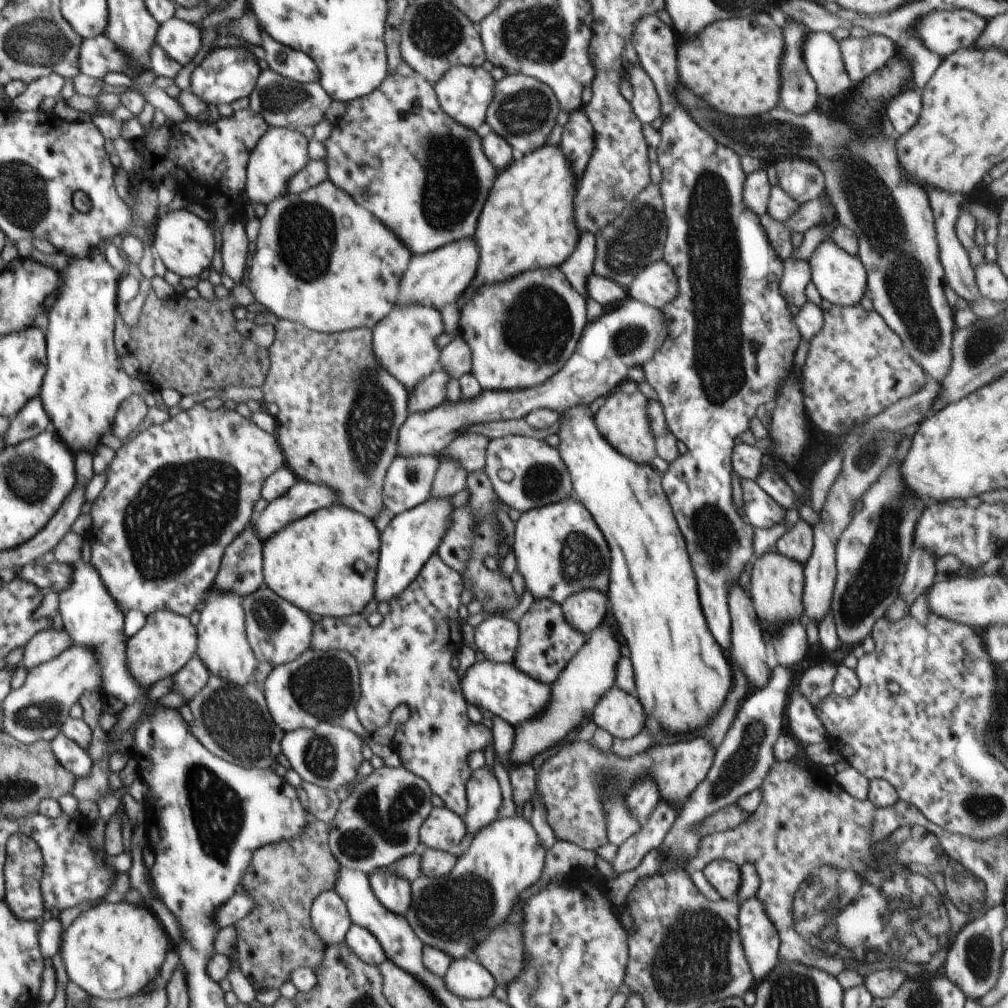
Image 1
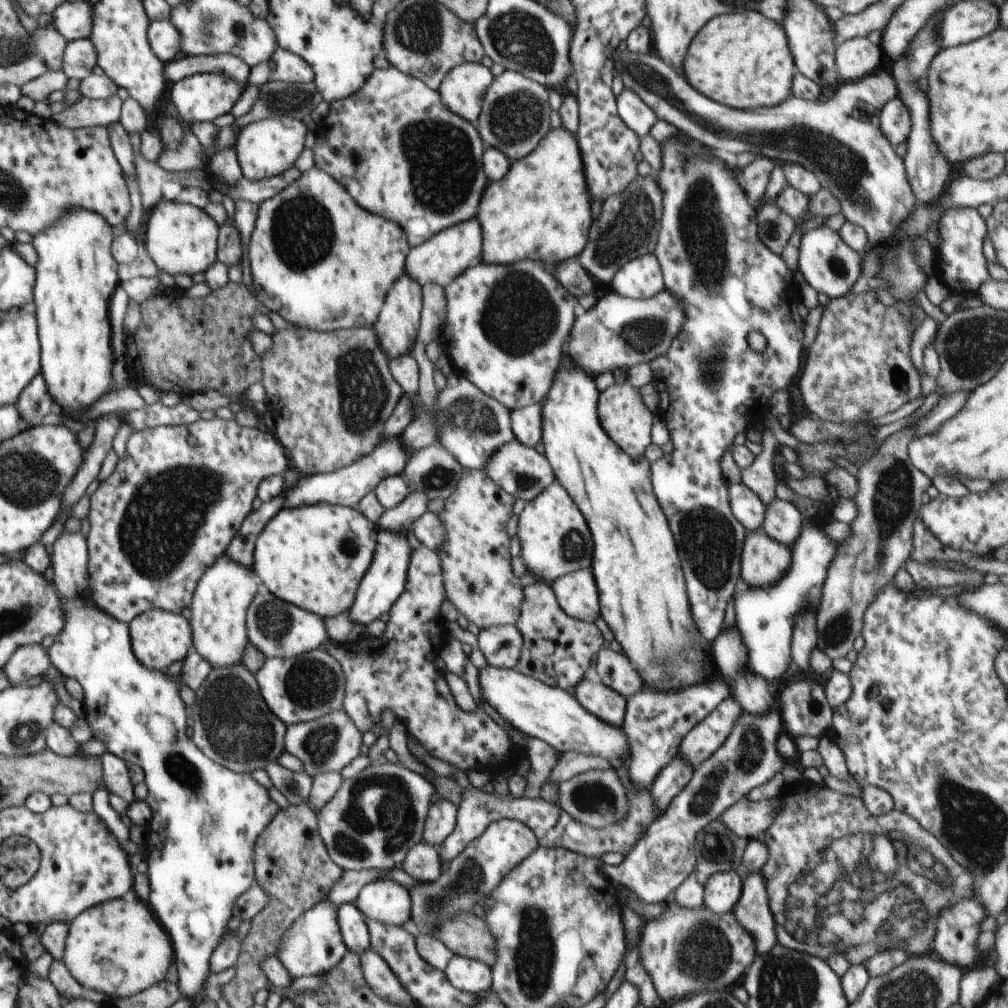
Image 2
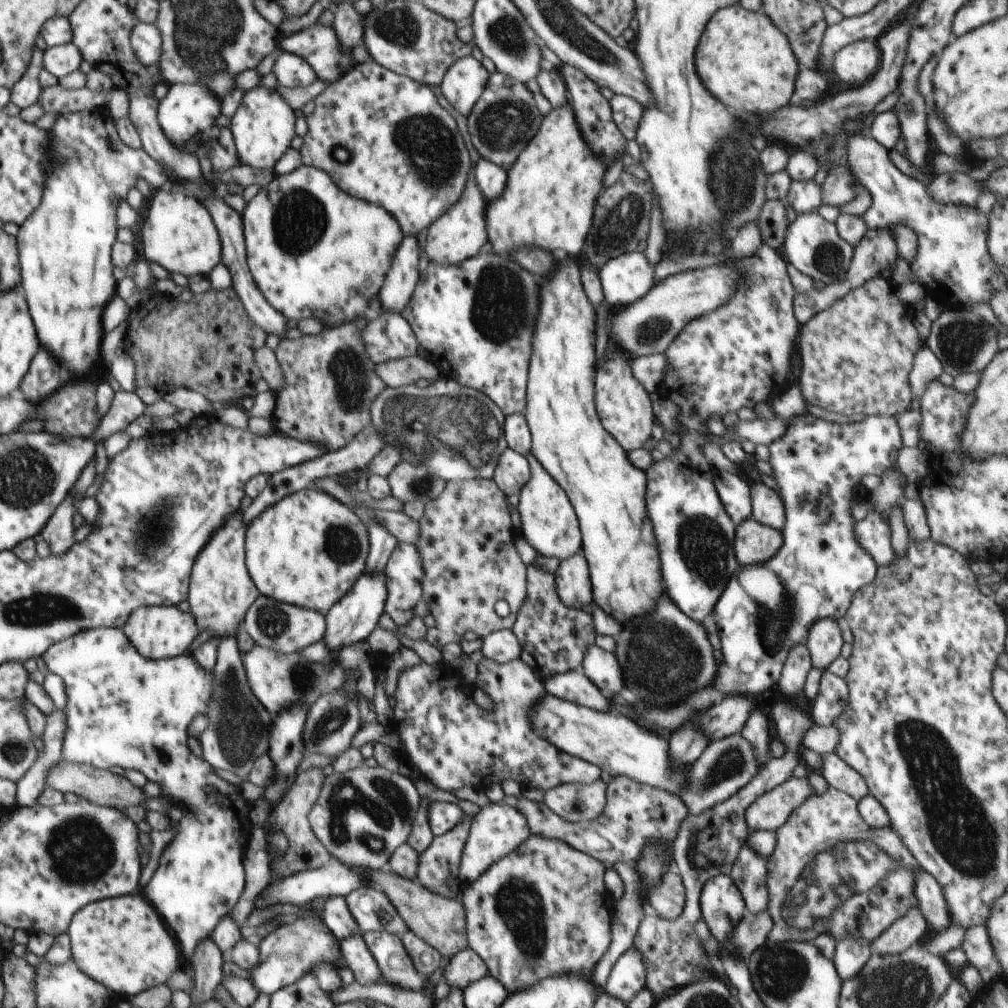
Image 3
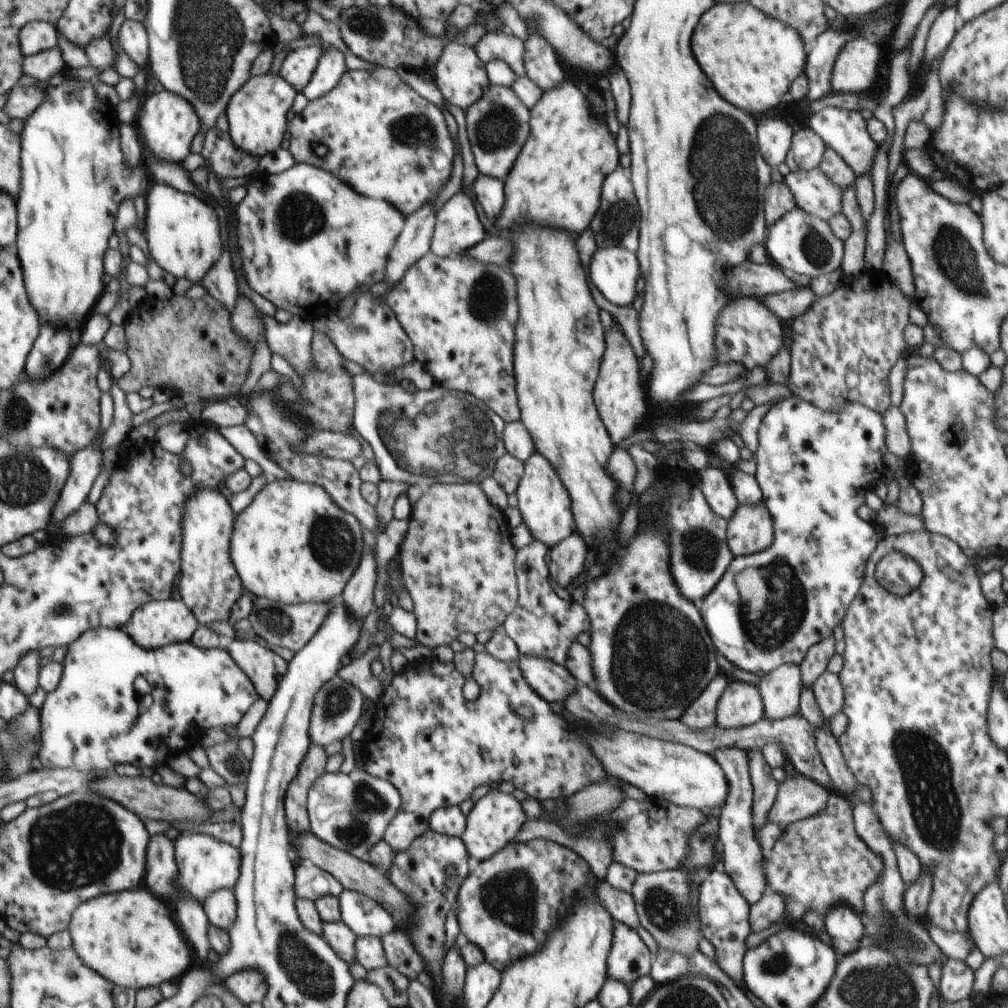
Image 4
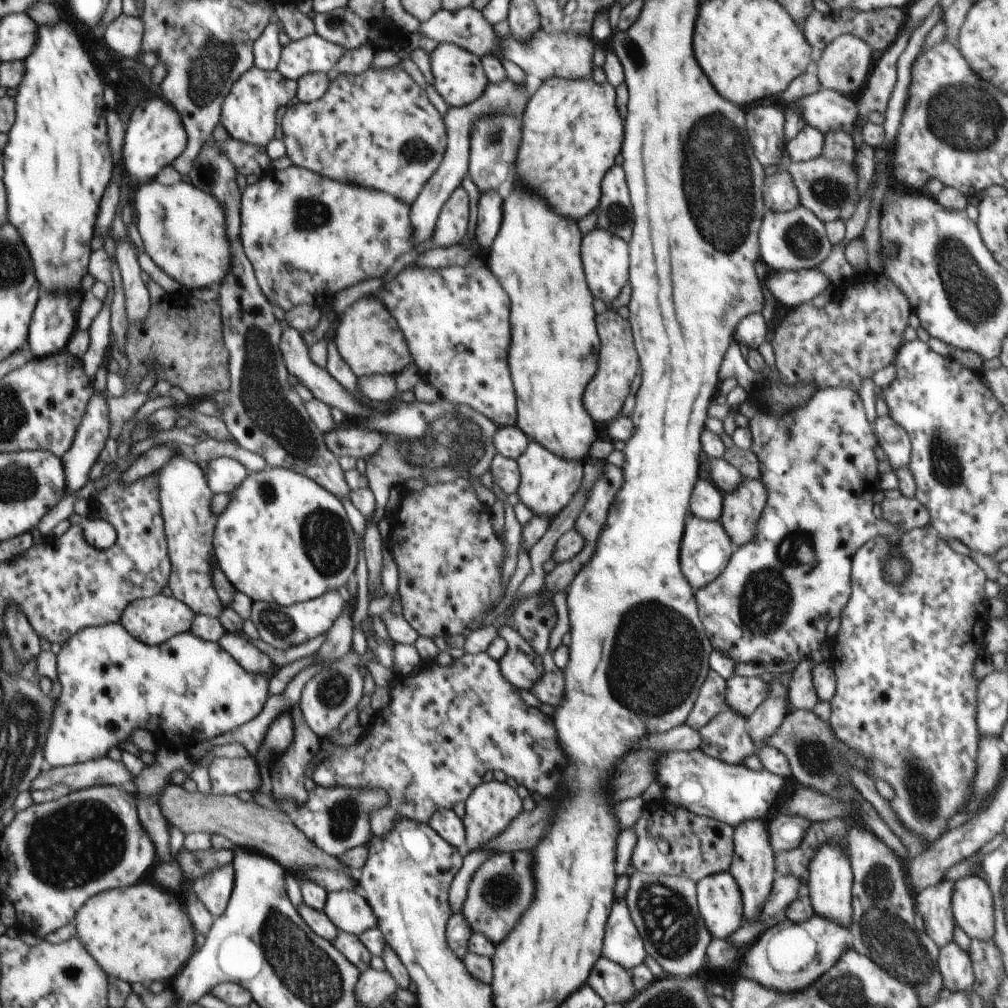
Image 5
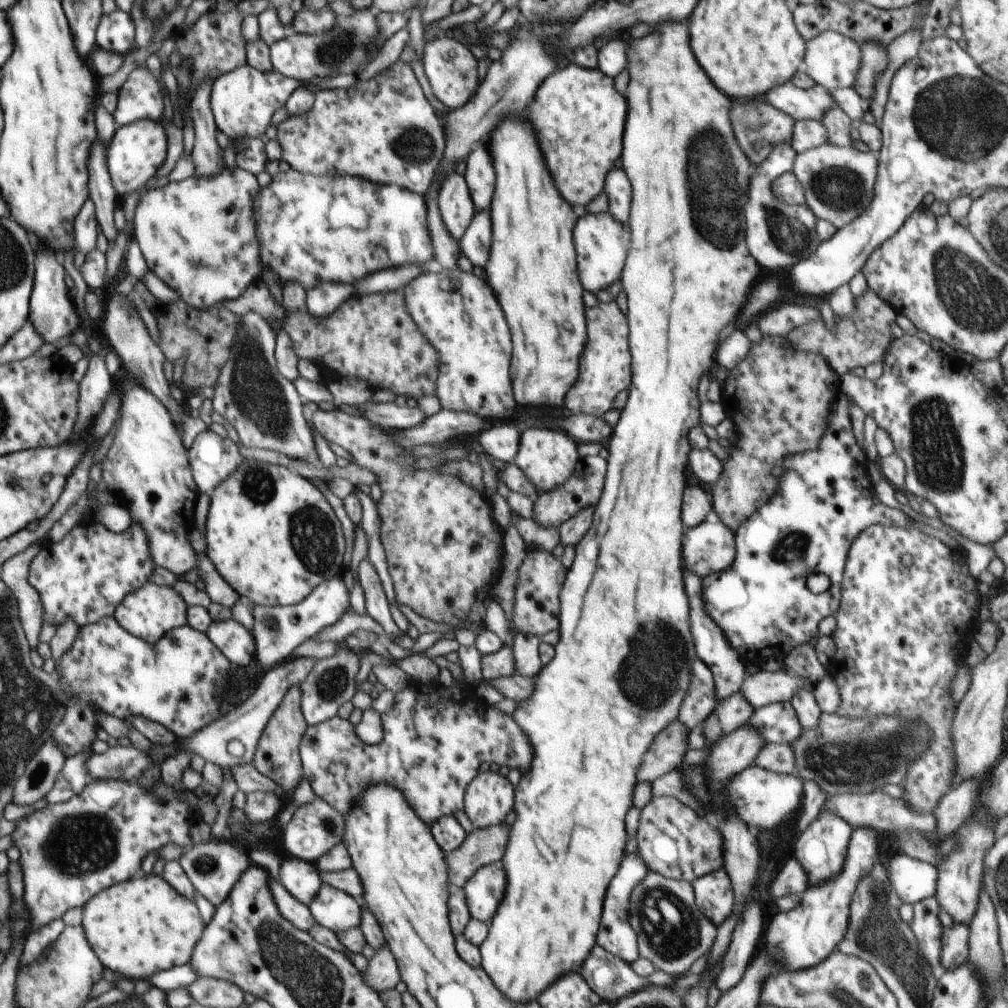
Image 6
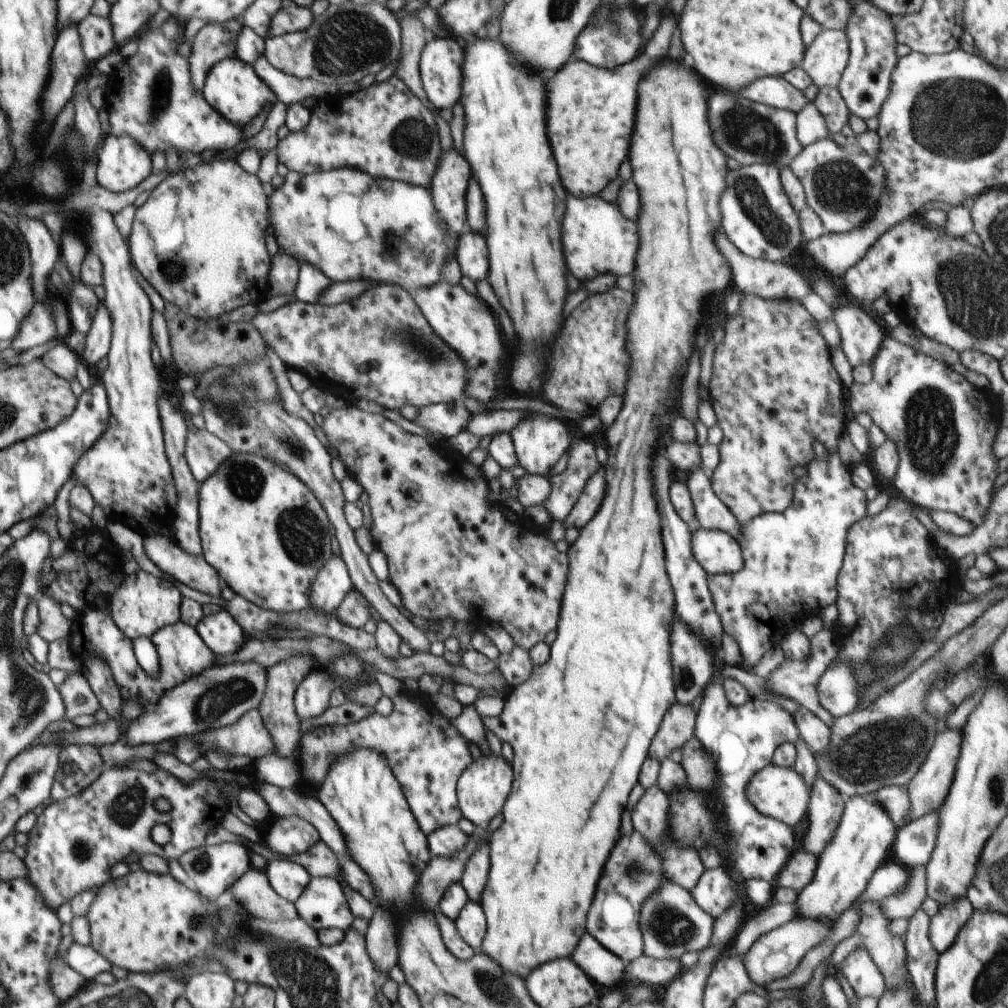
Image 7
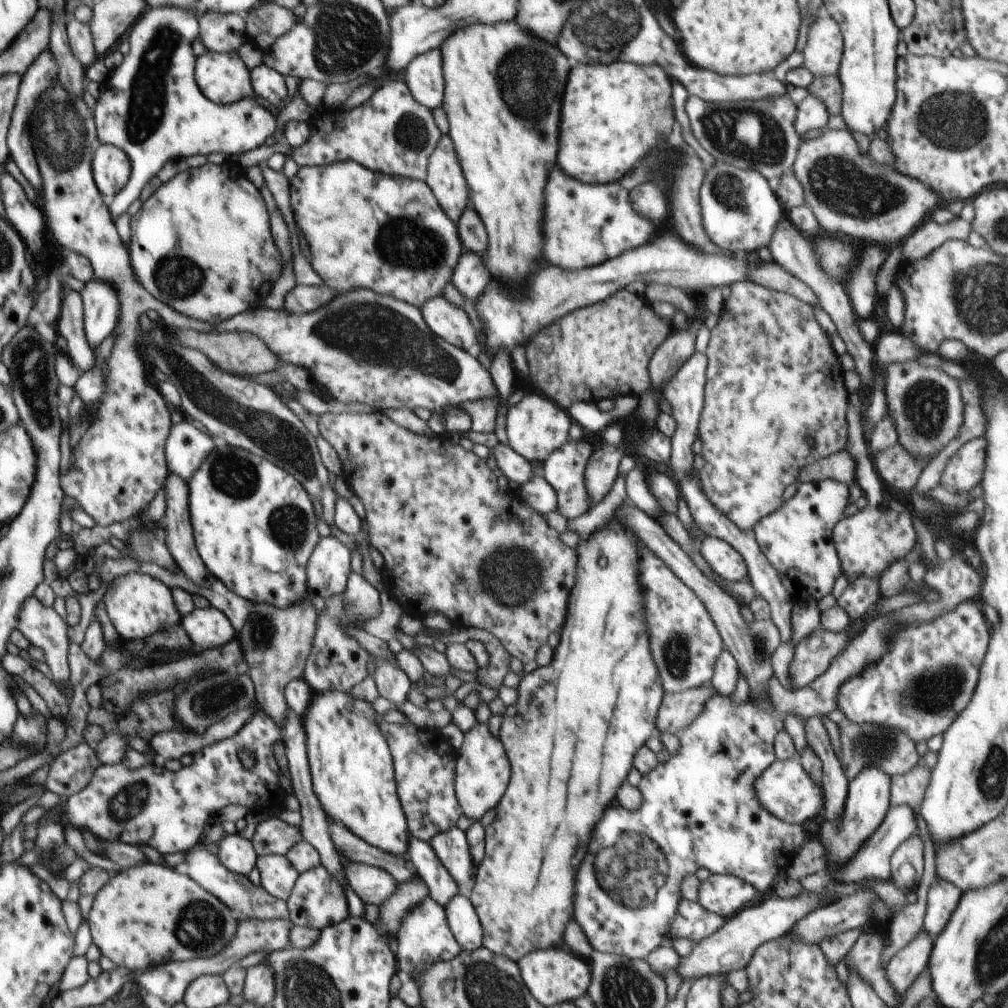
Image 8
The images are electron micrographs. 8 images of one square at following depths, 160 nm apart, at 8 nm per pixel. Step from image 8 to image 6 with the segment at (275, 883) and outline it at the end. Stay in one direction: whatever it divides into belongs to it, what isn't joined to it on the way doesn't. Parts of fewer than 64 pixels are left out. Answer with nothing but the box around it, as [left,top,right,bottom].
[280,856,322,905]

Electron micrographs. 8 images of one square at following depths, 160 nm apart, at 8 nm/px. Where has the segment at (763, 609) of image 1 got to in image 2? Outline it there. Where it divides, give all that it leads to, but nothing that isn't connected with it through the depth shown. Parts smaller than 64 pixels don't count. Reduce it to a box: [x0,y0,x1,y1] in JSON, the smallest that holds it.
[741,530,791,588]

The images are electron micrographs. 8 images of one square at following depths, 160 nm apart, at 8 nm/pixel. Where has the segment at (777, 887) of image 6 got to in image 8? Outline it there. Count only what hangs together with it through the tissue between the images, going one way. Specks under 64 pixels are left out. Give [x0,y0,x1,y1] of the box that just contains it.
[785,839,826,880]

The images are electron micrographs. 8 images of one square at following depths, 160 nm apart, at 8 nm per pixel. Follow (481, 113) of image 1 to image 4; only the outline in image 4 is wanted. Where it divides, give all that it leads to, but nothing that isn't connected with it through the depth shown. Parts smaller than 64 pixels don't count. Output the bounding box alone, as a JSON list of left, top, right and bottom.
[432,40,489,111]

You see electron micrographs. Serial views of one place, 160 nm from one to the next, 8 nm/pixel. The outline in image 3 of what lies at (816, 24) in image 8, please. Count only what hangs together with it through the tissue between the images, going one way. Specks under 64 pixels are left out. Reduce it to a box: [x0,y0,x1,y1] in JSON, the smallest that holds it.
[833,39,881,86]

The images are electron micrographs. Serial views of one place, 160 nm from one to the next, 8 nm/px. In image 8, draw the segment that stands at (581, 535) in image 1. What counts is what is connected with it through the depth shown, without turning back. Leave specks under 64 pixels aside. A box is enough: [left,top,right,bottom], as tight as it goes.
[506,391,573,462]

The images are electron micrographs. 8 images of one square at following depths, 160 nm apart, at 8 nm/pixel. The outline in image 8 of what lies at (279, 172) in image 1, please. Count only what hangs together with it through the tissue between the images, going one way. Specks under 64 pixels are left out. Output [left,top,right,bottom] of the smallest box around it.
[195,51,256,105]

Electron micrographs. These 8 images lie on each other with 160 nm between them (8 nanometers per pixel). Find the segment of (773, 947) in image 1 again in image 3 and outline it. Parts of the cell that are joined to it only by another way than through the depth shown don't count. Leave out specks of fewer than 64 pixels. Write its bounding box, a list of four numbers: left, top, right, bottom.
[730,840,767,914]

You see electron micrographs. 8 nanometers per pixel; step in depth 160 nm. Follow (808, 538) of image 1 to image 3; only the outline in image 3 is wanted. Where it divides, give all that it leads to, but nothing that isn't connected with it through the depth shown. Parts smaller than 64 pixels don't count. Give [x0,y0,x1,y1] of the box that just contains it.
[750,482,787,532]

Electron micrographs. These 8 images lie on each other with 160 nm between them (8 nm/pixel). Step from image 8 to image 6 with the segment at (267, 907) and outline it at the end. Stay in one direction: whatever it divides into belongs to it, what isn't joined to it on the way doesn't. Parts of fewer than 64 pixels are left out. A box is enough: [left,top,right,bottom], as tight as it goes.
[269,876,320,931]

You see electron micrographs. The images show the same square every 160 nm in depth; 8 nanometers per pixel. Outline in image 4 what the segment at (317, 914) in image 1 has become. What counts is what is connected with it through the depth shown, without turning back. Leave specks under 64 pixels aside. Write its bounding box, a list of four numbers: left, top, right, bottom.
[223,968,268,1006]

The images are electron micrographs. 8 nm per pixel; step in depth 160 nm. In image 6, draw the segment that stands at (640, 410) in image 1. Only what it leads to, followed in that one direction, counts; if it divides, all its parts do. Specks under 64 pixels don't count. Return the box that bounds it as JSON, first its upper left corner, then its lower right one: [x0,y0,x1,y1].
[566,302,630,416]

